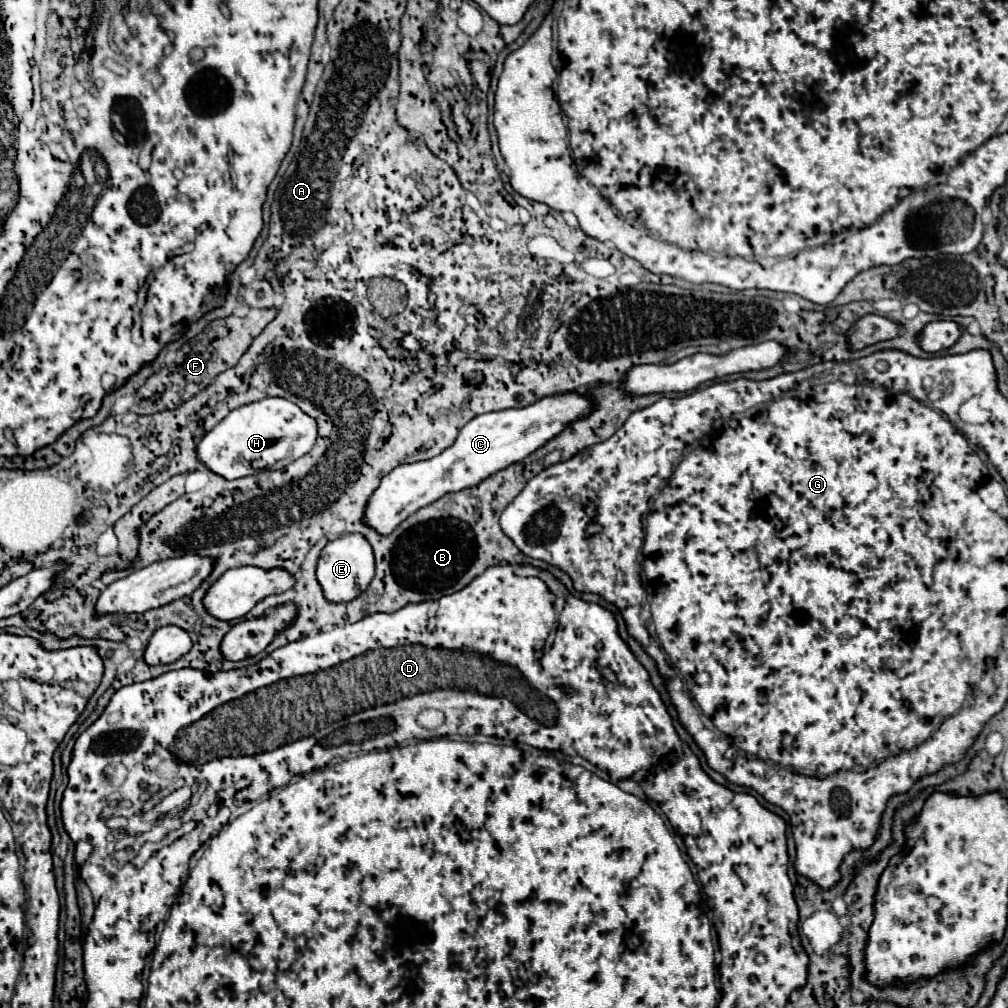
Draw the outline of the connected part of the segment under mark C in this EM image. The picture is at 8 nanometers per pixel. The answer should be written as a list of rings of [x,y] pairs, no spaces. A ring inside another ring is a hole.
[[[553,395],[545,397],[523,409],[505,409],[497,413],[483,413],[471,419],[451,447],[433,459],[405,463],[387,473],[379,487],[371,493],[367,507],[363,509],[361,523],[375,529],[379,535],[391,535],[409,515],[421,507],[441,499],[447,493],[457,493],[467,487],[479,485],[493,473],[525,459],[535,449],[553,439],[565,425],[585,417],[591,411],[591,403],[581,395]]]

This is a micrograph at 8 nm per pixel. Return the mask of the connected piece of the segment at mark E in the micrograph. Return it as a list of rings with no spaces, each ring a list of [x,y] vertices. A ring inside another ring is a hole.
[[[359,533],[343,535],[335,541],[329,541],[321,551],[315,575],[317,583],[321,585],[323,597],[329,603],[349,603],[351,599],[357,599],[367,589],[367,585],[375,575],[375,559],[371,545]]]

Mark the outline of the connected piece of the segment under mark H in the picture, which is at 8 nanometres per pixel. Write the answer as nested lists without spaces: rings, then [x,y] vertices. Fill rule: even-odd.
[[[265,397],[261,401],[233,409],[199,443],[197,459],[215,475],[241,479],[259,471],[281,469],[283,465],[311,451],[317,437],[317,423],[295,403],[283,397]]]

